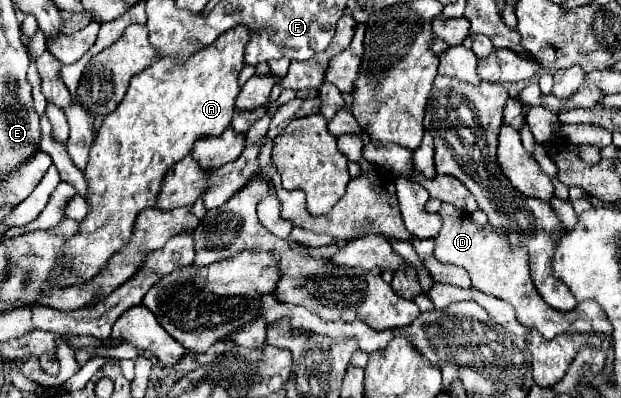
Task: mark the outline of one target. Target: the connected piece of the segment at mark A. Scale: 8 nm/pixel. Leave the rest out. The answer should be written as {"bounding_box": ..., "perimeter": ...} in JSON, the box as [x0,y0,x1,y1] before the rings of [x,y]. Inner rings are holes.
{"bounding_box":[52,25,250,287],"perimeter":[[[236,25],[234,29],[222,33],[218,41],[204,45],[202,49],[192,53],[186,61],[178,63],[174,57],[158,57],[148,69],[132,77],[122,103],[118,105],[116,111],[106,115],[104,127],[100,127],[92,143],[90,159],[84,169],[84,177],[90,189],[88,203],[92,211],[80,223],[78,235],[74,235],[64,245],[64,255],[72,259],[70,263],[72,271],[66,275],[58,275],[54,269],[52,275],[60,277],[56,285],[68,287],[68,285],[74,285],[78,281],[88,281],[94,275],[98,275],[100,269],[106,265],[108,257],[126,245],[136,215],[146,207],[154,207],[154,201],[156,201],[156,195],[158,195],[158,189],[166,171],[176,161],[184,159],[190,153],[198,137],[220,135],[230,125],[232,115],[234,115],[234,101],[240,93],[238,73],[244,67],[244,47],[248,39],[250,39],[250,29]]]}

